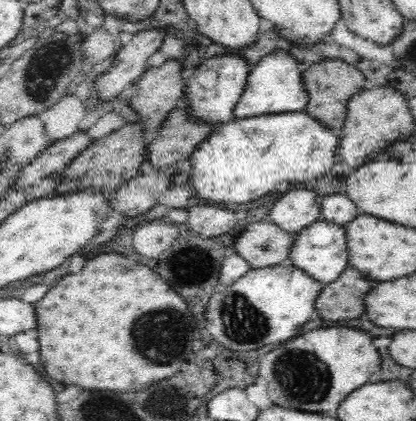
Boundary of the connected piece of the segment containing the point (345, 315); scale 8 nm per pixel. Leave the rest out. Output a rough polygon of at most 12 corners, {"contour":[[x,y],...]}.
{"contour":[[345,268],[323,286],[315,300],[327,321],[365,313],[363,295],[371,283]]}

